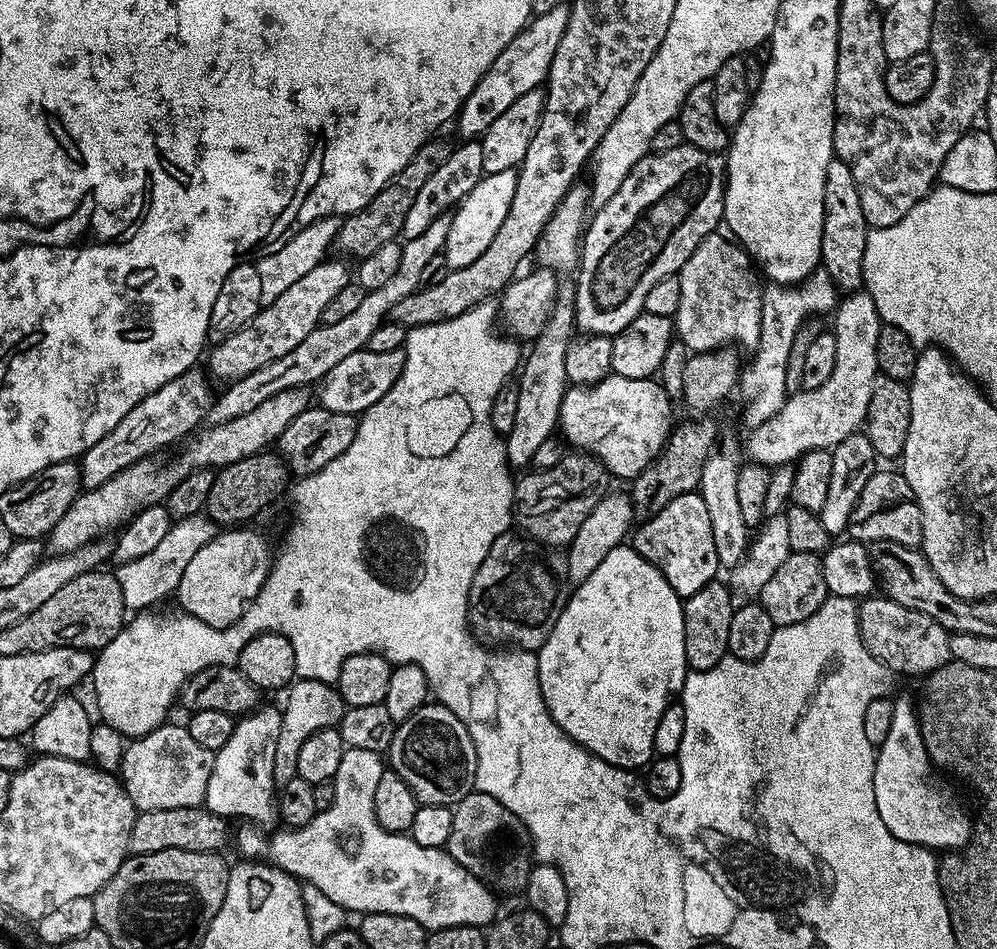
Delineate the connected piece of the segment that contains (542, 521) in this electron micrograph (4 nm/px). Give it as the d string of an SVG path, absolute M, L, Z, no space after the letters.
M565 454L557 465L524 475L528 474L514 484L514 524L525 537L553 550L572 543L574 534L586 522L586 514L598 506L610 488L610 477L603 464L587 454Z

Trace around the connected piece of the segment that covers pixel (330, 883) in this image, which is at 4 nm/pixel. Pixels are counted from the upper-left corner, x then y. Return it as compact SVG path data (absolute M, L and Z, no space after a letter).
M345 751L342 766L334 781L336 789L332 804L321 808L316 817L301 828L285 827L271 833L267 859L281 872L288 872L304 884L313 884L330 898L338 902L345 913L363 914L366 912L385 912L402 914L414 918L423 928L445 928L446 926L474 926L484 928L497 919L496 896L489 885L479 880L455 860L444 848L423 848L412 840L411 835L387 832L378 826L374 818L372 791L378 787L382 771L381 753Z

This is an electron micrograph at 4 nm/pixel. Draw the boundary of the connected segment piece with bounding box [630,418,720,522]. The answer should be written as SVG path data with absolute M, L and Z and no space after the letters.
M712 418L692 419L696 420L682 425L681 428L680 425L673 427L668 443L660 451L660 455L652 461L651 466L642 470L642 474L638 474L636 479L631 481L632 514L637 521L654 518L654 514L658 514L662 506L699 487L703 466L717 445L720 427L718 428L714 421L708 420Z

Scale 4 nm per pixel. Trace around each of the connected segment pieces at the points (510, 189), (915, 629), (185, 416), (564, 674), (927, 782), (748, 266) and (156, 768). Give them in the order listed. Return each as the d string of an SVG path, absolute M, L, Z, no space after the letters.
M517 169L498 170L498 174L486 174L468 197L456 205L442 253L450 270L470 266L490 246L506 214L510 214L510 202L517 186Z
M876 594L859 601L860 637L866 650L880 660L893 673L905 672L908 676L927 677L928 673L946 666L952 660L950 654L950 634L934 618L918 614L898 602Z
M195 368L171 379L154 394L148 395L138 406L134 406L110 434L85 449L78 466L81 487L86 490L96 489L122 470L140 460L149 459L156 454L154 452L182 439L192 430L197 431L215 404L215 391L212 392L208 384L210 385L210 380L207 373Z
M621 546L610 550L606 558L602 558L602 563L586 578L586 582L575 585L574 591L569 595L554 630L546 638L546 642L540 649L536 657L538 662L538 678L540 679L540 689L542 698L548 707L548 713L554 718L554 722L567 736L576 744L582 745L588 752L593 752L598 758L602 758L606 763L612 764L616 768L627 768L629 770L640 770L653 759L654 753L654 729L658 727L658 718L667 710L672 696L683 693L684 679L689 674L688 663L686 662L686 642L684 641L684 606L682 597L662 578L660 571L646 558L642 558L631 546Z
M902 702L894 703L894 723L890 728L890 735L876 752L874 798L878 806L878 814L882 814L882 822L886 822L886 830L892 832L894 838L908 840L912 844L933 850L959 850L972 839L974 820L973 817L967 816L967 810L959 804L959 798L952 793L951 786L944 781L947 779L934 767L922 742L919 728L918 712L913 705L911 708L910 705Z
M715 234L708 236L680 267L678 275L682 294L678 297L674 332L689 353L715 352L729 346L755 350L759 346L762 284L756 281L758 272L752 257L739 243Z
M165 722L125 747L118 773L137 813L198 808L207 796L214 753L190 738L187 727Z

